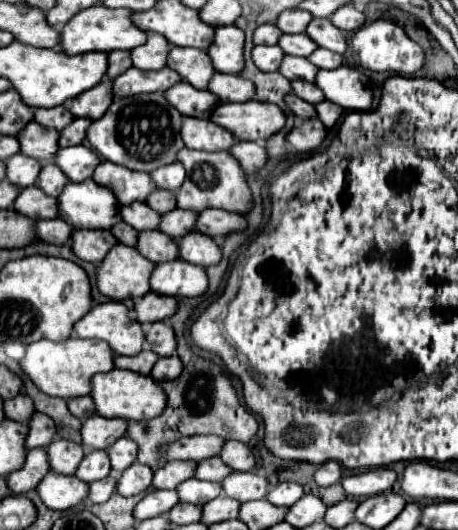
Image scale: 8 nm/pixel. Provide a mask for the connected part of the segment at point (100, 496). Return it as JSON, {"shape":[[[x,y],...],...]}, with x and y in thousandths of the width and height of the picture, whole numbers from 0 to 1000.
{"shape":[[[231,900],[231,904],[218,904],[210,911],[197,911],[197,949],[227,949],[245,938],[245,930],[253,926],[253,915],[258,915],[258,904],[253,900]]]}

